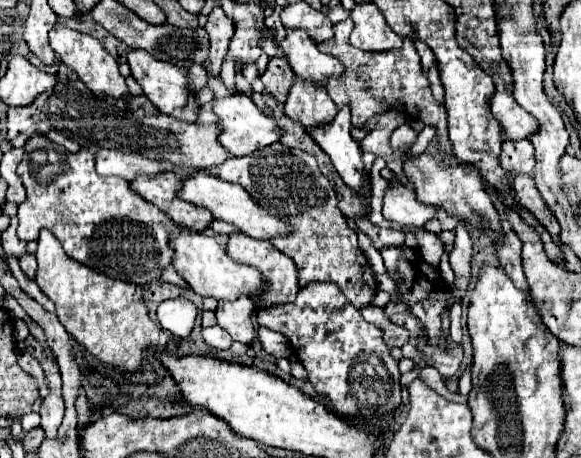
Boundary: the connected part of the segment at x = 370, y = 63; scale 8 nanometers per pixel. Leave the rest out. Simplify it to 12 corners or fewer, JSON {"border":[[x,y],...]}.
{"border":[[353,21],[318,50],[346,66],[326,92],[362,128],[388,110],[436,128],[452,162],[446,108],[434,100],[412,40],[362,52]]}

